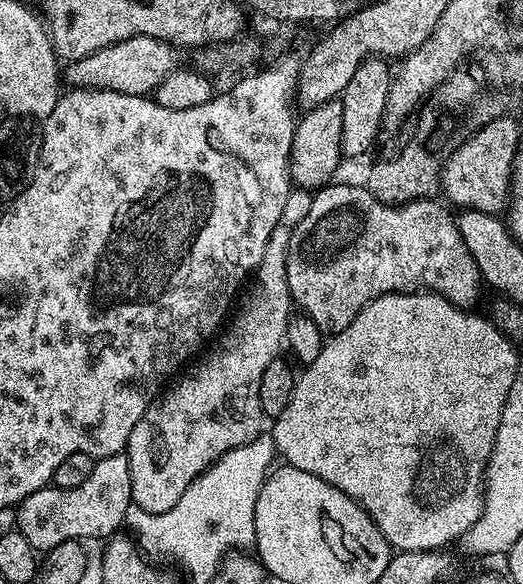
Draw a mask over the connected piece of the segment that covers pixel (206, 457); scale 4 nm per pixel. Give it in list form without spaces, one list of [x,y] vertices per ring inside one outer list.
[[[285,224],[271,232],[267,252],[248,283],[249,295],[241,311],[240,306],[236,311],[237,319],[235,314],[208,353],[192,369],[182,373],[169,391],[166,389],[150,404],[139,424],[131,428],[127,447],[131,464],[131,496],[133,505],[140,510],[162,514],[175,508],[179,496],[191,488],[193,481],[206,468],[227,452],[262,434],[261,422],[264,423],[266,417],[259,404],[259,380],[263,380],[267,364],[277,359],[286,345],[285,333],[293,306],[293,297],[287,288],[290,233],[290,227]]]

